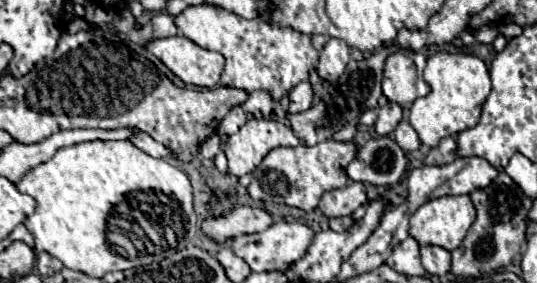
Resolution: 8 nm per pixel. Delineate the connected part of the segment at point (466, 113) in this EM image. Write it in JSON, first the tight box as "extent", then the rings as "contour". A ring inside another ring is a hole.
{"extent":[410,52,490,148],"contour":[[[436,52],[428,58],[424,80],[430,86],[430,94],[418,98],[410,108],[410,124],[418,132],[424,146],[432,148],[442,138],[474,128],[480,122],[482,106],[490,94],[490,74],[488,66],[478,56],[462,52]]]}

